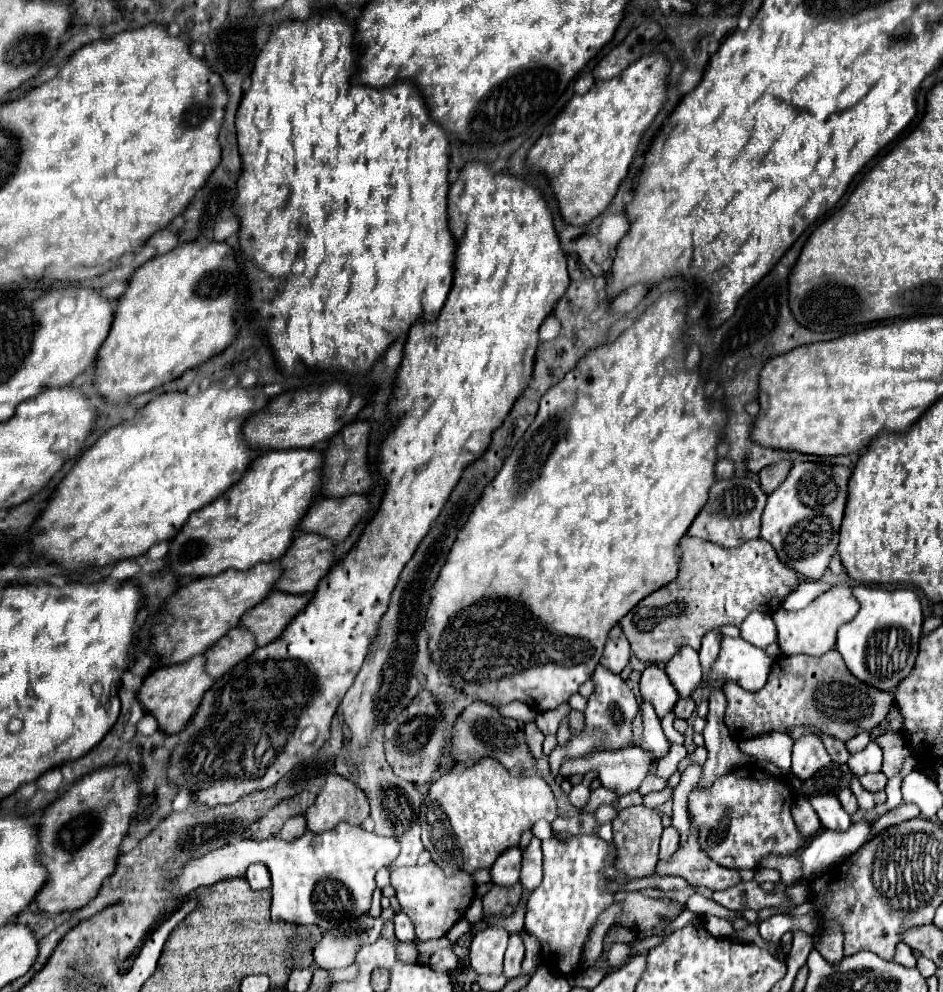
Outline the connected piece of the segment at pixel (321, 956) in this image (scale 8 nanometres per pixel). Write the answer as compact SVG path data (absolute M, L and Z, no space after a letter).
M362 914L362 918L354 918L344 926L334 926L314 946L316 966L324 970L350 966L362 946L374 944L380 938L382 928L384 920L372 918L370 914Z

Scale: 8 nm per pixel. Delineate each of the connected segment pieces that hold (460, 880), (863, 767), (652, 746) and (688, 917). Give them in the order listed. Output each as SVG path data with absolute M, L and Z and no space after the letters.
M434 862L424 866L402 866L394 868L390 872L392 888L396 890L396 898L402 906L402 912L414 922L416 938L418 940L430 940L430 938L442 938L468 910L476 884L470 874L458 872L452 878L448 878L440 866Z
M870 742L864 750L852 754L850 760L848 760L848 768L856 776L862 776L862 774L868 774L868 772L880 772L880 768L882 768L882 750L880 750L880 746L876 742Z
M642 702L640 705L642 712L642 738L638 742L630 742L630 746L638 746L642 750L648 750L648 754L652 756L654 762L658 762L660 758L664 758L670 750L670 742L666 740L662 728L660 728L660 720L652 708L652 704Z
M687 908L682 911L682 913L672 921L664 930L663 934L668 934L674 932L674 930L683 928L688 922L693 921L696 918L704 917L703 915L698 915Z

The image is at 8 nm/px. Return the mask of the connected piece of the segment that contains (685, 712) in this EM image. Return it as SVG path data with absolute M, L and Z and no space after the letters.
M680 698L678 700L678 706L674 706L674 714L676 714L676 718L688 720L692 716L694 708L696 708L696 704L694 704L692 698Z

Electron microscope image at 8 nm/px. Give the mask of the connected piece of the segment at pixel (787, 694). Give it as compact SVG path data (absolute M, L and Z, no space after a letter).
M830 650L828 654L824 654L820 658L814 658L814 656L782 656L782 658L776 658L766 686L756 694L742 690L742 686L738 686L736 682L730 682L724 688L726 688L724 694L726 694L726 700L728 700L724 720L726 720L726 726L732 734L732 738L738 740L738 742L766 734L766 732L784 732L786 728L798 726L798 724L816 726L824 734L846 742L850 738L854 738L856 734L860 734L864 730L872 730L876 724L880 724L880 720L886 718L886 714L888 714L888 710L894 702L890 692L876 690L876 688L856 680L848 672L844 660L840 658L840 654L836 650Z

